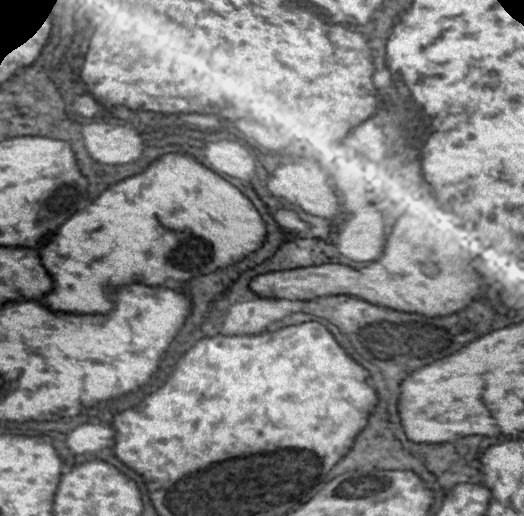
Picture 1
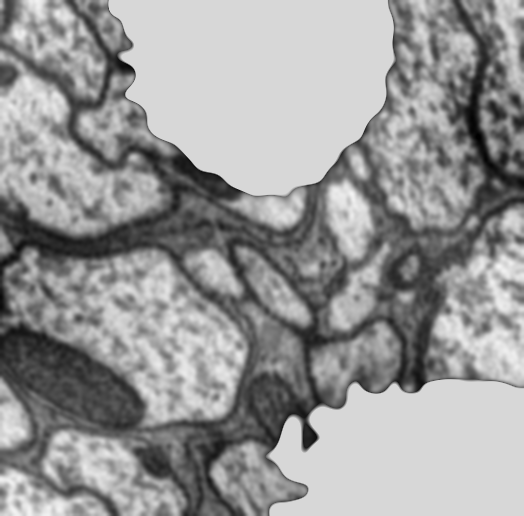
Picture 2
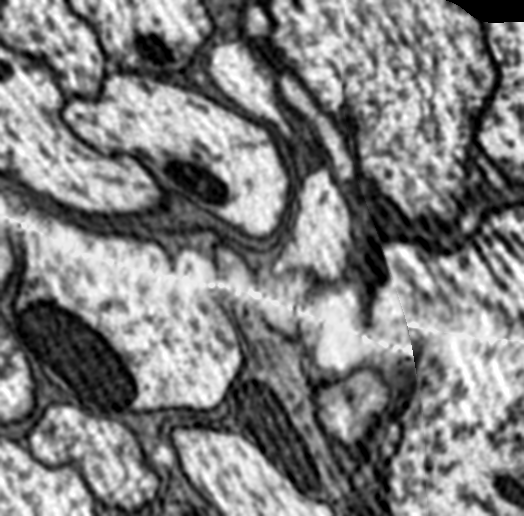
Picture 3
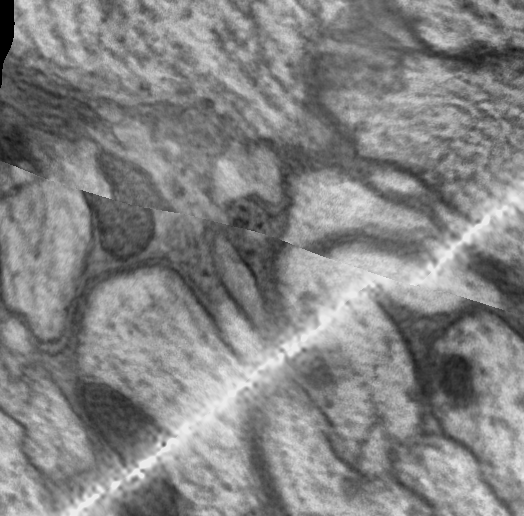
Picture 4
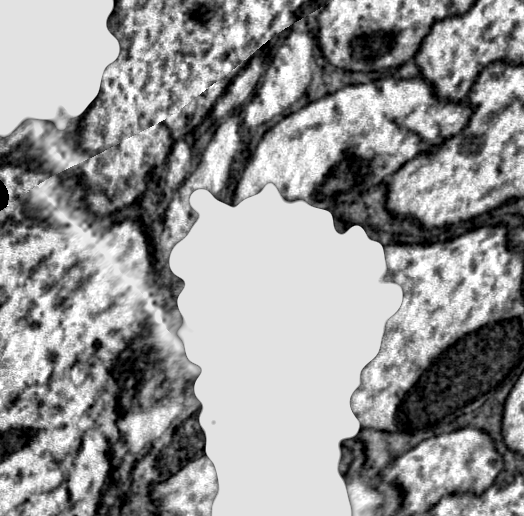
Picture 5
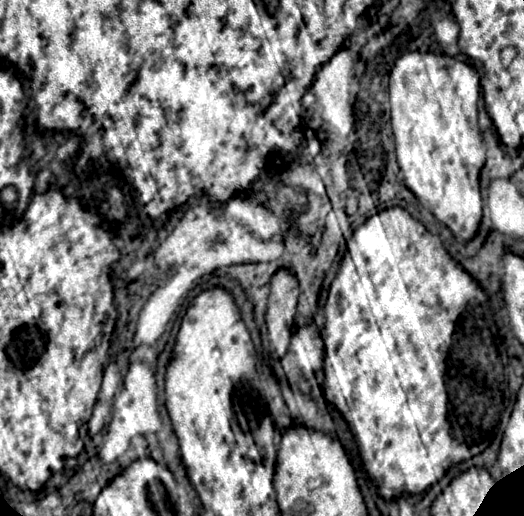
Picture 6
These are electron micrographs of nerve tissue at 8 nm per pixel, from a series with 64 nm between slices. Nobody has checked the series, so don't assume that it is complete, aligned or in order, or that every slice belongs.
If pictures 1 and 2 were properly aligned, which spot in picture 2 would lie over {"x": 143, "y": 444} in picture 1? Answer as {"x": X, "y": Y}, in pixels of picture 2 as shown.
{"x": 34, "y": 288}

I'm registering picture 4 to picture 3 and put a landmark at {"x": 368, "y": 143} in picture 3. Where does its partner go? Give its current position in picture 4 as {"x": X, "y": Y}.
{"x": 392, "y": 151}

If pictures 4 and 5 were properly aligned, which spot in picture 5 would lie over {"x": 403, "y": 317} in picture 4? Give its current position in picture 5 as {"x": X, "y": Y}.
{"x": 305, "y": 96}

